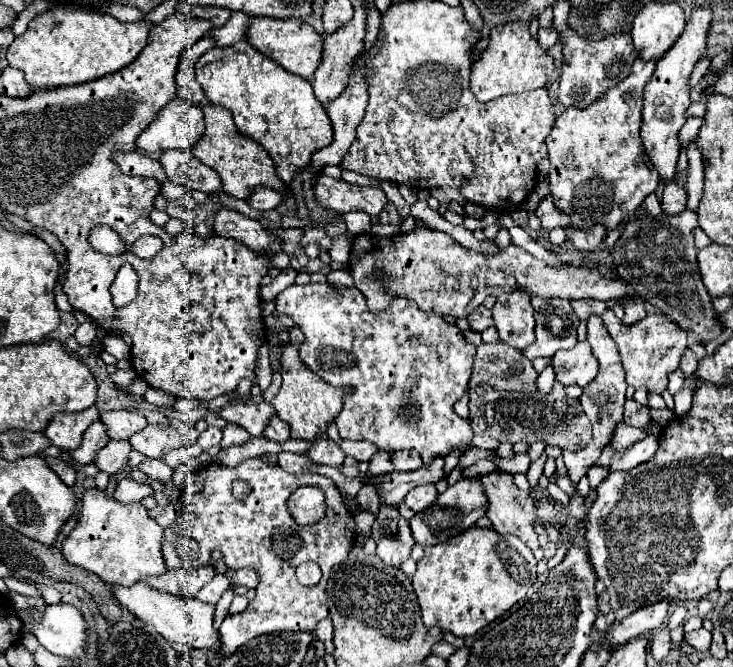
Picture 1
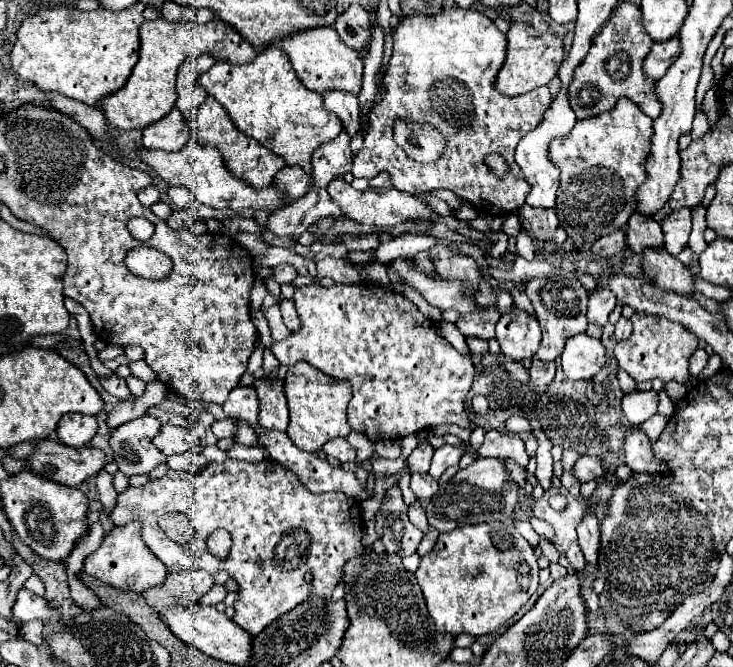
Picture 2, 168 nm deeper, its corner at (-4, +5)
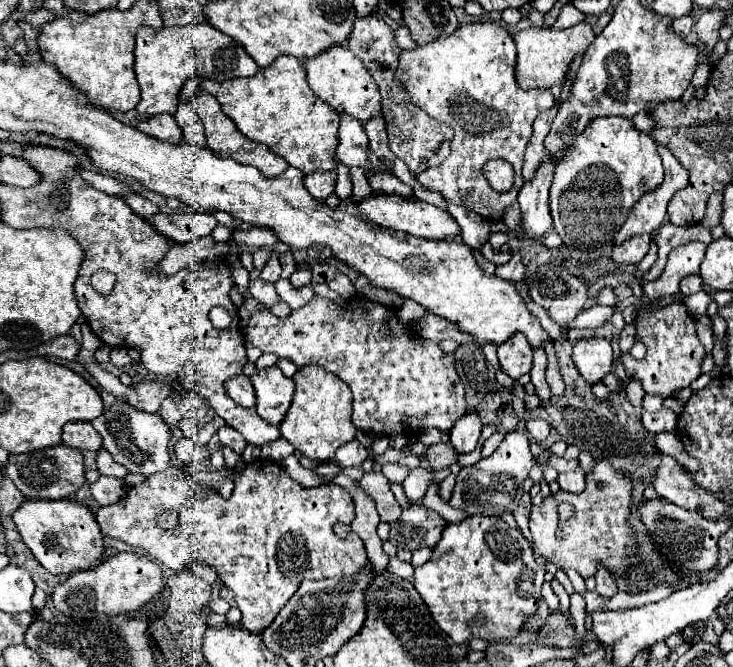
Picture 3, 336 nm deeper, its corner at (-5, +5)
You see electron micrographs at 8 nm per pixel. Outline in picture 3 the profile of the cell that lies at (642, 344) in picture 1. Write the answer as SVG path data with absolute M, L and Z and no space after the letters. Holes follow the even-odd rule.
M671 303L651 313L641 313L635 323L637 339L645 343L647 355L641 361L633 357L621 357L627 373L635 375L645 393L655 393L661 397L671 397L677 391L689 387L701 375L701 361L705 357L705 347L695 333L695 321L687 315L683 303Z

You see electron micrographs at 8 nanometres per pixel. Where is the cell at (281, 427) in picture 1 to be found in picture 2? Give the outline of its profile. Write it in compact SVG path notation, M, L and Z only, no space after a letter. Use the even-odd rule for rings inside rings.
M262 377L254 381L260 399L260 415L258 423L264 429L286 431L288 427L288 405L282 391L282 381L276 377Z

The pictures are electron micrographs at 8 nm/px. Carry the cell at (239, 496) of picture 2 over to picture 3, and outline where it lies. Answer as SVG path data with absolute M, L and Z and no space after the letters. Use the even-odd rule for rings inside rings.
M255 461L243 467L235 475L235 489L231 499L201 491L201 487L193 485L181 469L169 467L167 475L147 477L141 485L129 489L125 499L97 511L97 523L103 535L145 549L157 563L173 571L185 571L187 565L195 559L213 567L221 581L233 591L237 607L243 613L241 625L251 633L261 633L263 627L271 625L271 619L275 619L279 609L291 599L303 579L355 575L367 565L363 541L357 533L349 533L349 537L343 541L333 535L333 525L337 521L351 525L353 519L355 505L351 495L343 487L329 483L307 489L293 481L281 465L271 461ZM165 509L179 513L178 521L178 514L173 512L177 515L177 525L167 531L159 529L155 521L155 517Z

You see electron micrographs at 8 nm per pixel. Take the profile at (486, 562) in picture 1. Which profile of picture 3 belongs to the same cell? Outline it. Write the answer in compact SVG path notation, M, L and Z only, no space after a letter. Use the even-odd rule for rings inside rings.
M471 515L457 525L449 523L445 527L441 541L431 553L431 559L415 569L413 587L419 591L421 599L429 607L429 613L435 619L435 623L455 643L467 643L471 637L479 637L485 641L501 641L517 637L521 629L527 627L529 619L535 615L539 607L537 601L543 585L543 575L543 565L539 563L531 545L519 529L509 527L497 517Z

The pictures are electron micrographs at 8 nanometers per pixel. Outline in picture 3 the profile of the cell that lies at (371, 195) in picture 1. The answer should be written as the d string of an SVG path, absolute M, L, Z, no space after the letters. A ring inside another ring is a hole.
M373 193L371 197L357 203L355 207L371 223L375 223L379 227L403 231L403 233L409 233L409 235L415 235L415 237L423 237L423 239L455 239L457 235L461 235L461 227L457 225L457 221L445 209L423 203L419 199L413 199L413 197Z

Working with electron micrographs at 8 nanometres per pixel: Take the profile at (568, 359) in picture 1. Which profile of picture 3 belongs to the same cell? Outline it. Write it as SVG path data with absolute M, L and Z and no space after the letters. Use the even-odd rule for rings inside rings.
M581 339L573 347L573 361L589 385L601 383L613 369L613 351L607 339Z

